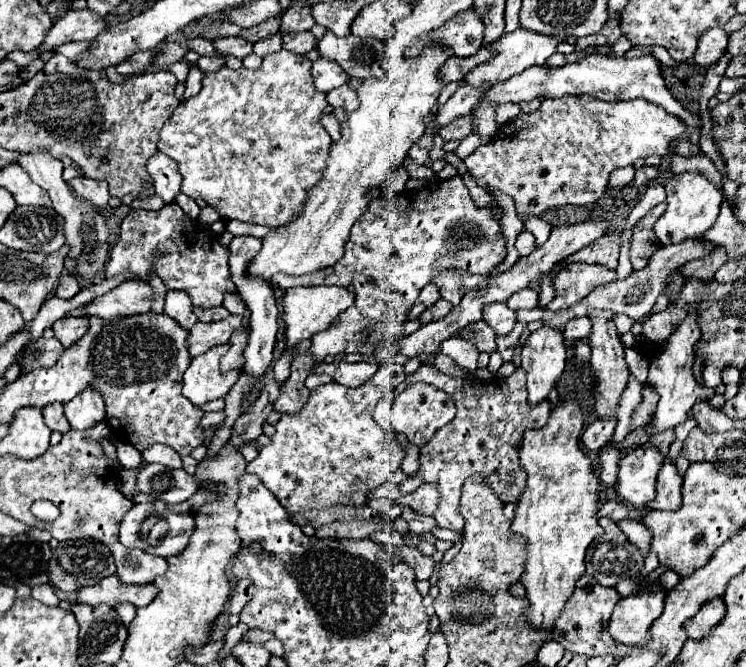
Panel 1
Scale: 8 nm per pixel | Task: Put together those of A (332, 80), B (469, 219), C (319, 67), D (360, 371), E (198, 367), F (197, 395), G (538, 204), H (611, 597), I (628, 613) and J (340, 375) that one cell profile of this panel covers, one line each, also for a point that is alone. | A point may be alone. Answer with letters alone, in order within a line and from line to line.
A C
B
D J
E F
G
H
I

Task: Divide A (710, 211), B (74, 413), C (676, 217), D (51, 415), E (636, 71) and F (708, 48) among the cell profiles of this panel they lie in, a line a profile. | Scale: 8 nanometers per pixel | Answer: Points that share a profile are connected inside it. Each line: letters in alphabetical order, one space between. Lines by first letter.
A C
B
D
E
F

